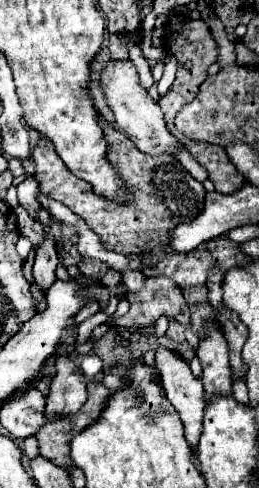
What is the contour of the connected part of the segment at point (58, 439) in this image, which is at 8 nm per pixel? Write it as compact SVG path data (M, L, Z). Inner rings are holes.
M93 380L87 384L87 402L79 408L77 414L67 414L67 416L45 416L45 424L35 432L35 440L39 442L39 454L45 456L47 460L55 462L61 468L69 468L69 448L67 440L75 432L81 432L99 416L99 408L103 408L103 400L107 400L107 388Z

